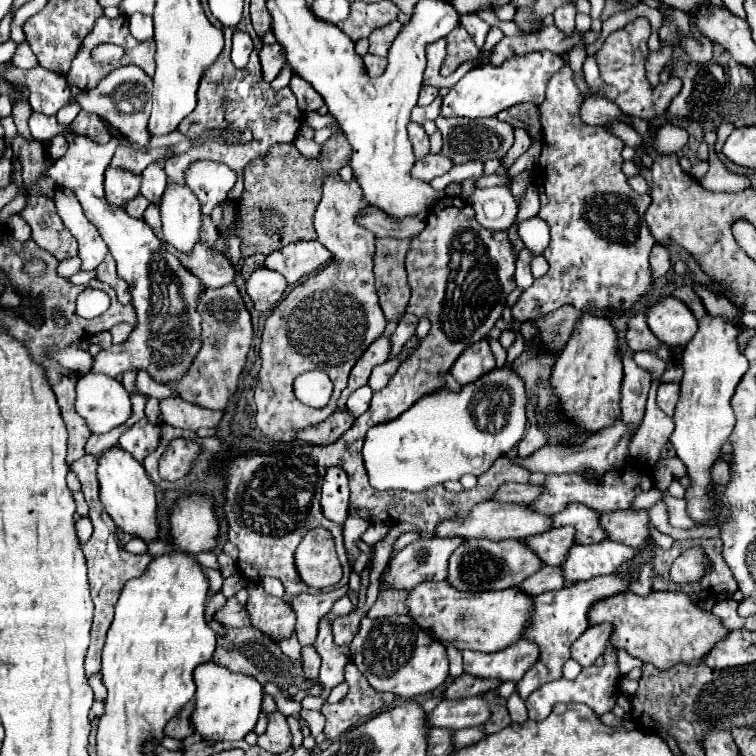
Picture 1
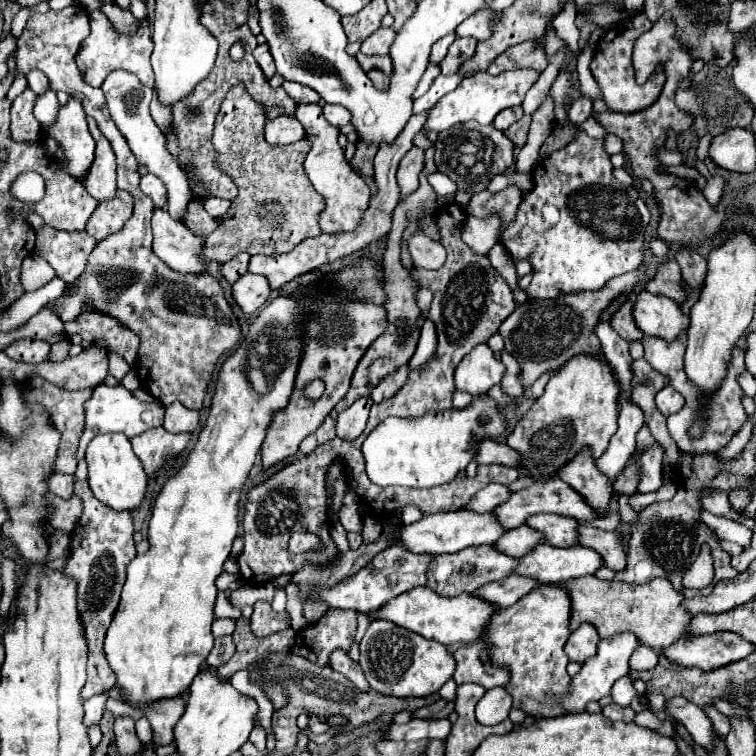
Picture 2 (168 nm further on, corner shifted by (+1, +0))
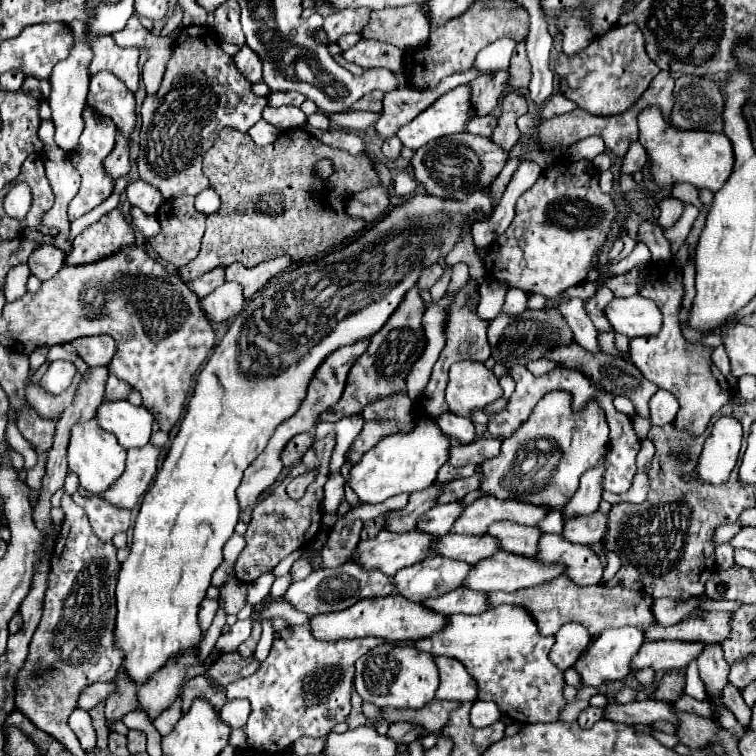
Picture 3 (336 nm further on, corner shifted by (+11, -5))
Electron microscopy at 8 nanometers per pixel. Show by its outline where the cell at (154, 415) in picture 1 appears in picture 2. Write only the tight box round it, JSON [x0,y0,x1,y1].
[79,385,163,459]

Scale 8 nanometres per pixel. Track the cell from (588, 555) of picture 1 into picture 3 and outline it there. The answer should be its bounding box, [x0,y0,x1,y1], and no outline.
[461,552,563,592]

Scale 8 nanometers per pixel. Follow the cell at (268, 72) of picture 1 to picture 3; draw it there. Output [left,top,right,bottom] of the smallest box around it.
[233,46,261,82]

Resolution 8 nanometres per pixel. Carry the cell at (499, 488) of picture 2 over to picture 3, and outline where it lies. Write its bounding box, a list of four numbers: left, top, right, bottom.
[415,502,463,536]

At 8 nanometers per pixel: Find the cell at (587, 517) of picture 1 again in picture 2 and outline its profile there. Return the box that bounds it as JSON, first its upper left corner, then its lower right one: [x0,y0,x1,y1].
[527,513,579,547]

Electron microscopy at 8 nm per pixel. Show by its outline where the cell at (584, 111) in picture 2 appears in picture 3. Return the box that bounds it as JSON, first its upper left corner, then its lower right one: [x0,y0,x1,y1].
[539,94,577,118]

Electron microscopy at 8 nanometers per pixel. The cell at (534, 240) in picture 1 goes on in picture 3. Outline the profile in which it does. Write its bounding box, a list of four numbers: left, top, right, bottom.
[477,280,507,322]

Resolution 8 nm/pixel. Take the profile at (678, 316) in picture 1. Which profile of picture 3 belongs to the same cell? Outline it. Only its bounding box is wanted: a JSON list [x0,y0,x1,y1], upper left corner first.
[605,294,661,338]

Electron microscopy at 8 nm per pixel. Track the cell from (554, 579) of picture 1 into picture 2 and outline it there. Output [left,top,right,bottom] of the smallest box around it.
[475,575,539,607]

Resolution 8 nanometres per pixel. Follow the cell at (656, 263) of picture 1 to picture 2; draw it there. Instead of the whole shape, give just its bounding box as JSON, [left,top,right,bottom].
[499,265,647,387]

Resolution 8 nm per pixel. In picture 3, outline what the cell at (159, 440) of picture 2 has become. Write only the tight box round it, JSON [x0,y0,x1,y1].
[91,444,159,510]

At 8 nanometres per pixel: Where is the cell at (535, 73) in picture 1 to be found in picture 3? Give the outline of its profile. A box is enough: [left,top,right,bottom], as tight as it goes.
[395,86,473,150]

